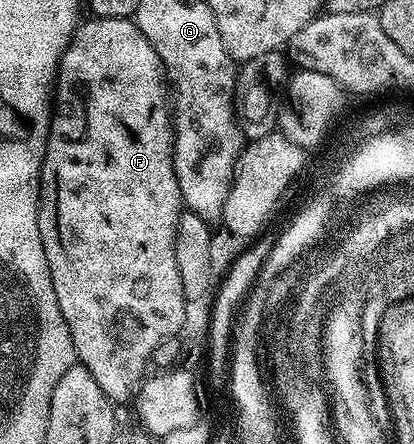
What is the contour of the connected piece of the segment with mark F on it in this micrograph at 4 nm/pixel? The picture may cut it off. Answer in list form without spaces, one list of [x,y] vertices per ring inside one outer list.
[[[92,16],[90,20],[84,20],[76,28],[71,42],[67,44],[67,49],[63,53],[63,58],[59,61],[59,72],[55,74],[51,126],[43,156],[43,170],[39,173],[39,230],[41,243],[45,247],[45,259],[49,263],[49,271],[53,279],[53,291],[57,291],[57,303],[69,327],[78,364],[91,372],[97,379],[97,385],[105,391],[105,395],[112,403],[120,403],[119,401],[127,400],[130,402],[138,394],[140,384],[148,372],[146,369],[149,369],[153,351],[157,351],[157,343],[182,334],[183,320],[187,317],[189,306],[183,300],[181,275],[177,275],[175,232],[184,203],[179,193],[173,163],[175,138],[173,117],[169,112],[169,89],[165,84],[163,64],[157,51],[153,51],[149,39],[141,35],[134,20],[126,17],[105,19],[97,16]]]

